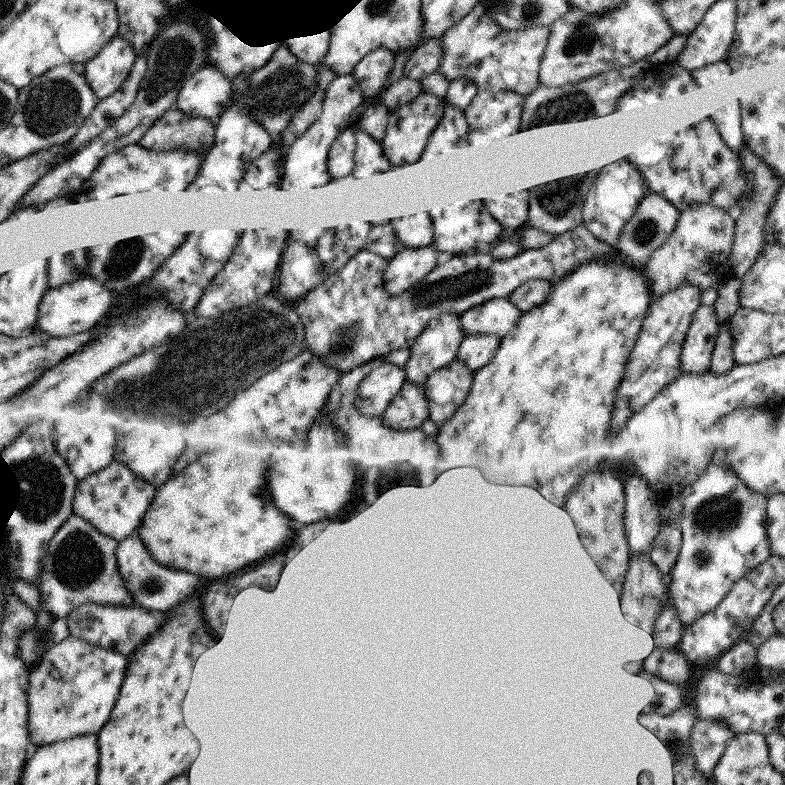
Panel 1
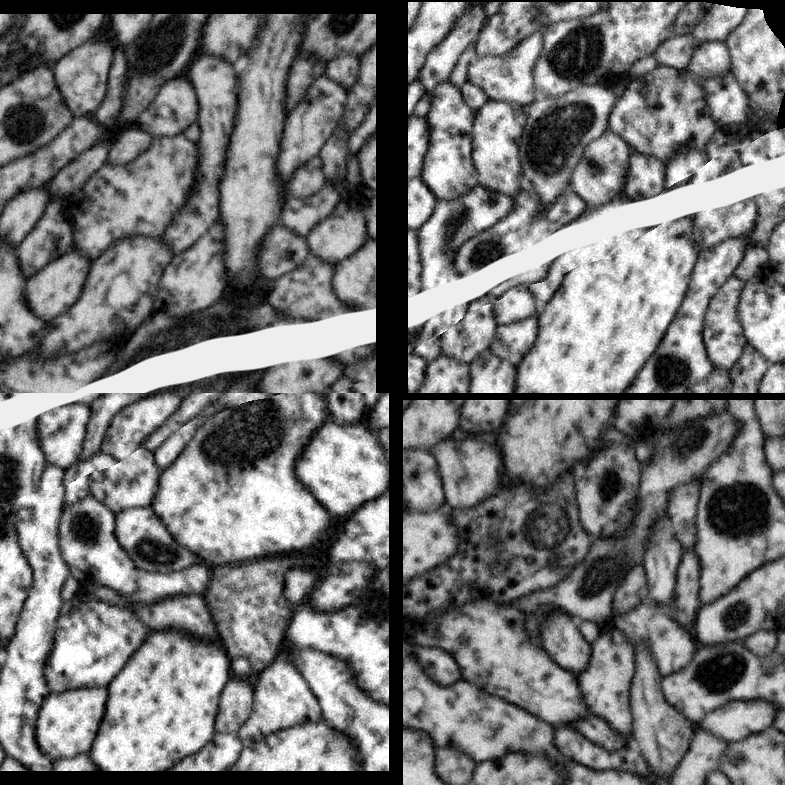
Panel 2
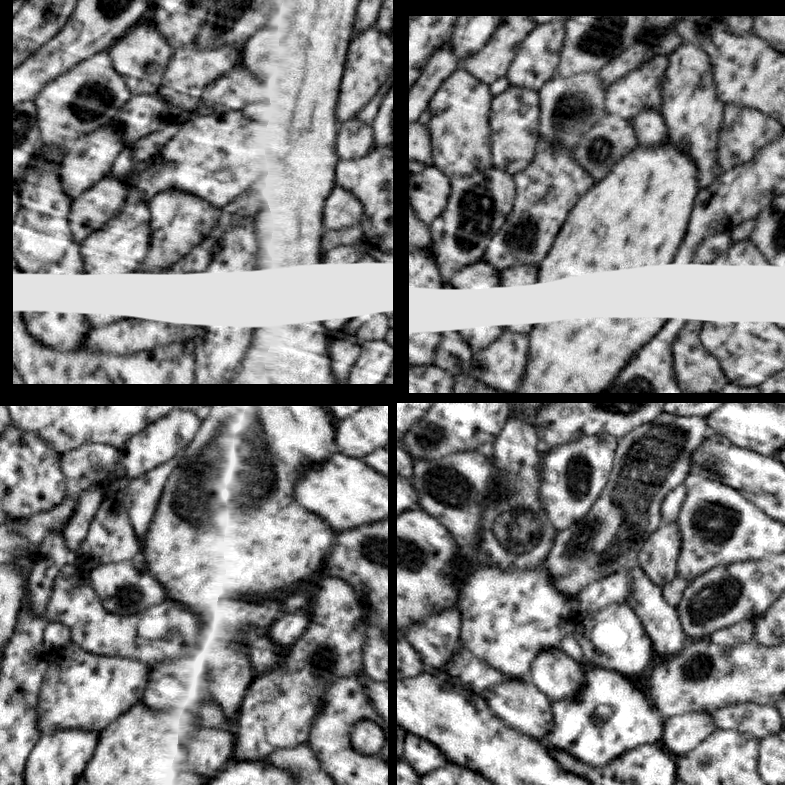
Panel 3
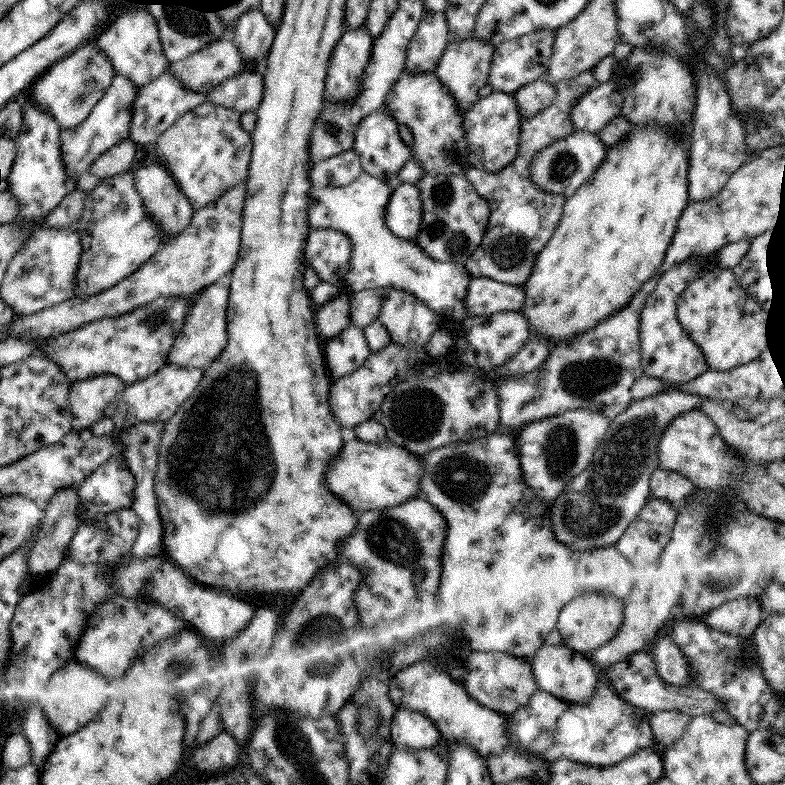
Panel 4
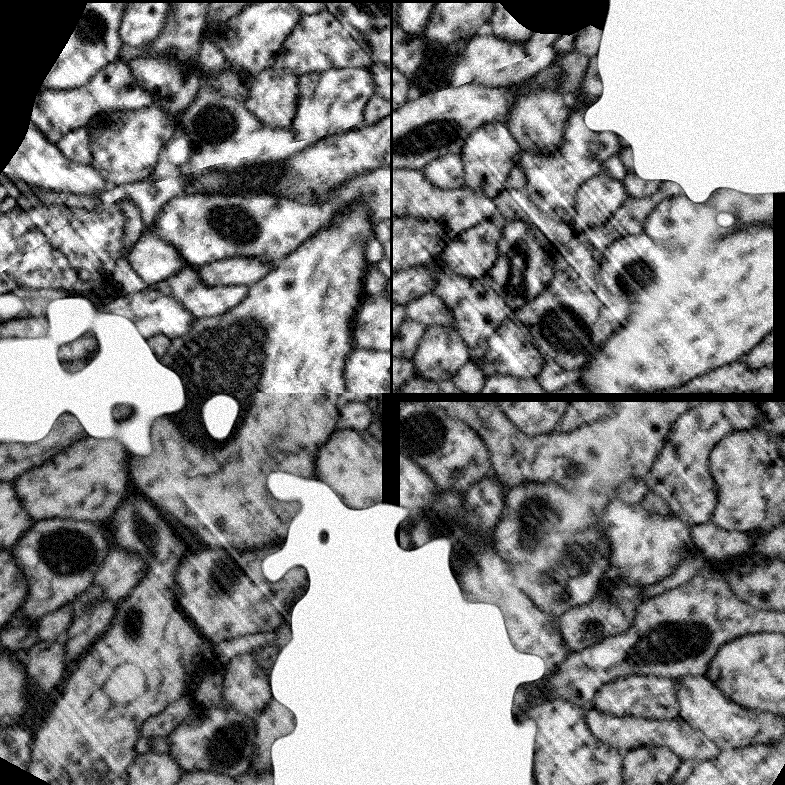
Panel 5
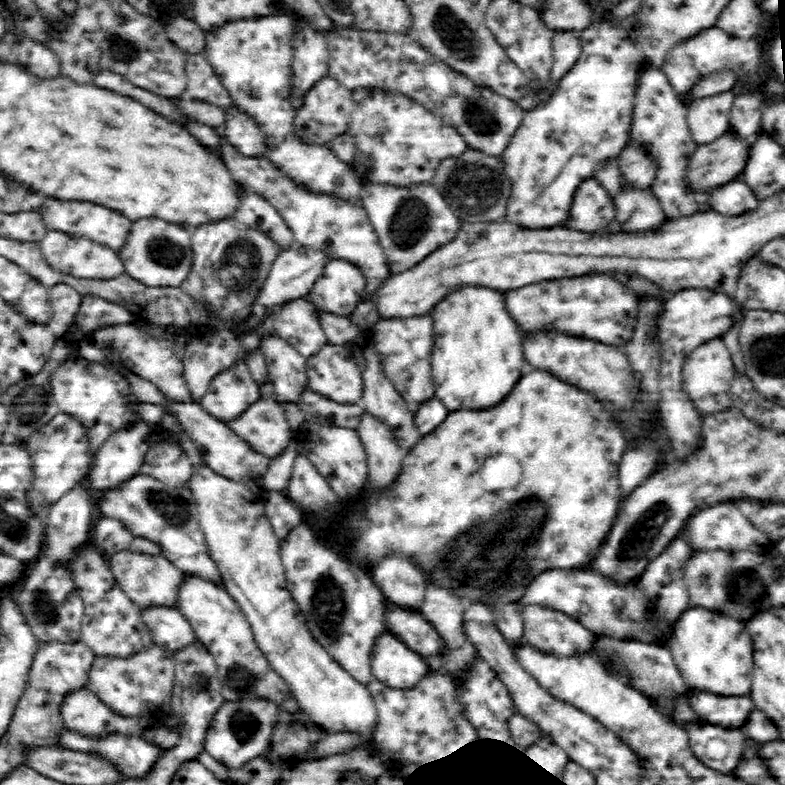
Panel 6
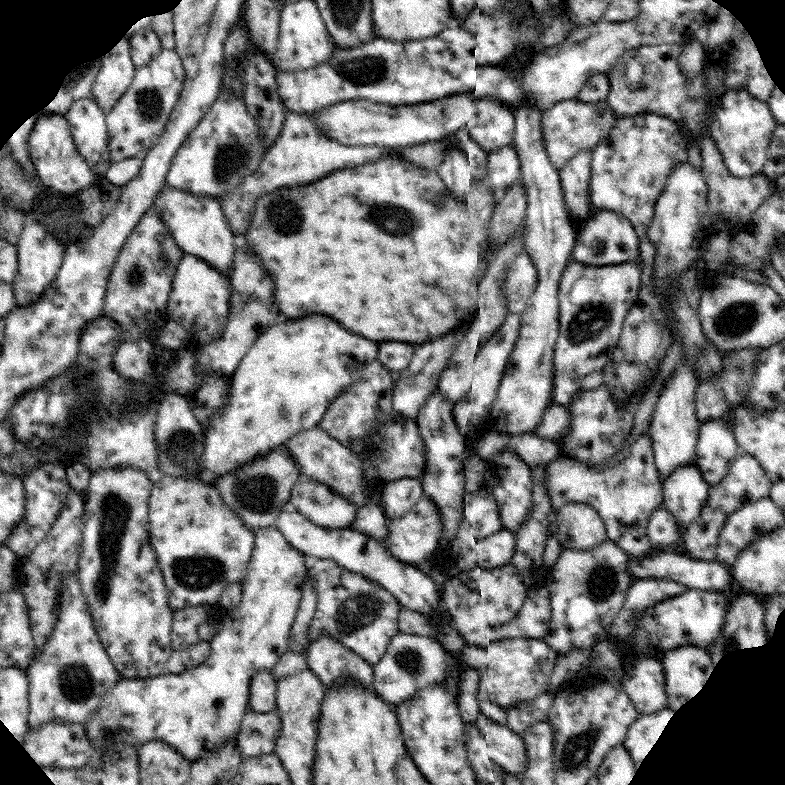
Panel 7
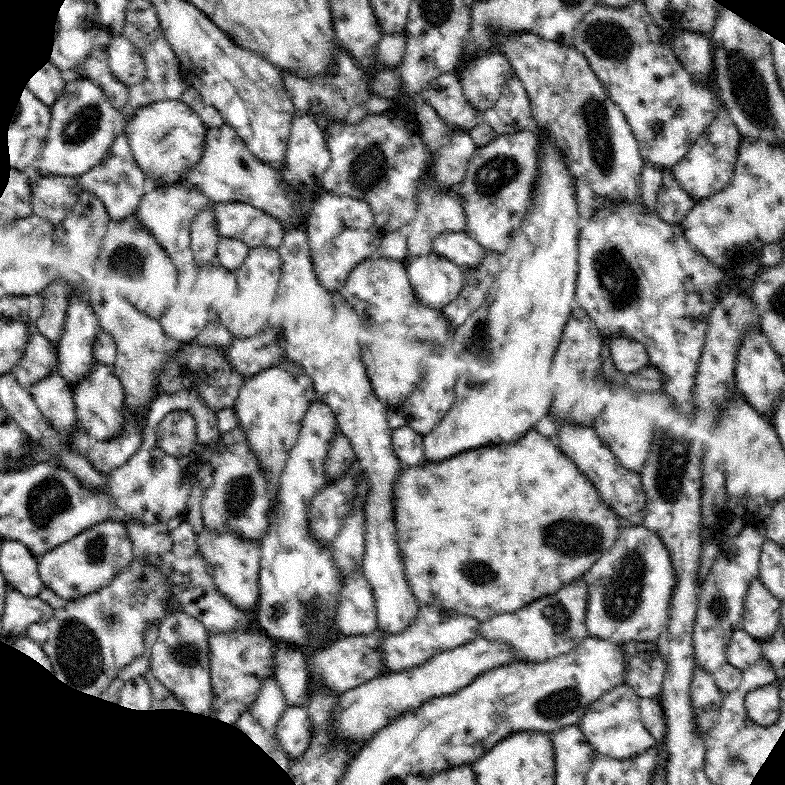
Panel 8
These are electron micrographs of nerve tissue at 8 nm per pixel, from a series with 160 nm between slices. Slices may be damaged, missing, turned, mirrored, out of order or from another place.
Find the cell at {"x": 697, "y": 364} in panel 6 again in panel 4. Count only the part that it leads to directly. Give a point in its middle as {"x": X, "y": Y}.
{"x": 410, "y": 730}

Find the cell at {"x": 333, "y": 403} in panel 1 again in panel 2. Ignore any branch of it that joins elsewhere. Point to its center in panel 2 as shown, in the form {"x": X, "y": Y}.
{"x": 470, "y": 471}

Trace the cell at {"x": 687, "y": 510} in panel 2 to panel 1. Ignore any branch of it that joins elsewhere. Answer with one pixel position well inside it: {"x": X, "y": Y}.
{"x": 667, "y": 545}

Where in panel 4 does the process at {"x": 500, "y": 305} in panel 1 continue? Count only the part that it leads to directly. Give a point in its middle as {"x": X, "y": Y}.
{"x": 380, "y": 260}

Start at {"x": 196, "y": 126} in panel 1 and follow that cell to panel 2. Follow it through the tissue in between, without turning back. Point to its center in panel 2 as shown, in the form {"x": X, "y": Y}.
{"x": 134, "y": 142}

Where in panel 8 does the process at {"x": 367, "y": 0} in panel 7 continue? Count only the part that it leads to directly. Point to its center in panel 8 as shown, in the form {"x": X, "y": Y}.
{"x": 575, "y": 755}

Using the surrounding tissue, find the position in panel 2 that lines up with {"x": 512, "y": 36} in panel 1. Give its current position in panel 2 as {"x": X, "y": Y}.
{"x": 521, "y": 56}

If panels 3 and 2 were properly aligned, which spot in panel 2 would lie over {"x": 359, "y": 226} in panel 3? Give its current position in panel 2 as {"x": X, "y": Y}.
{"x": 310, "y": 271}

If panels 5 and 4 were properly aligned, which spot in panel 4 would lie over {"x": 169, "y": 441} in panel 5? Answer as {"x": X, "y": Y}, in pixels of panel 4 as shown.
{"x": 213, "y": 536}

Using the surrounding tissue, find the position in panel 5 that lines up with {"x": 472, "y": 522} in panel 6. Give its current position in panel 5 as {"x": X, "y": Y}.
{"x": 246, "y": 392}

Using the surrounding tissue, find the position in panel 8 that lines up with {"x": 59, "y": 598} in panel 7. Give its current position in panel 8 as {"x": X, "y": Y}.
{"x": 643, "y": 102}

